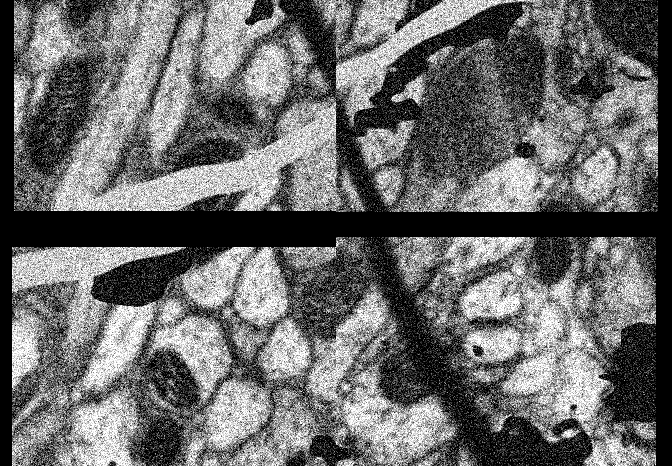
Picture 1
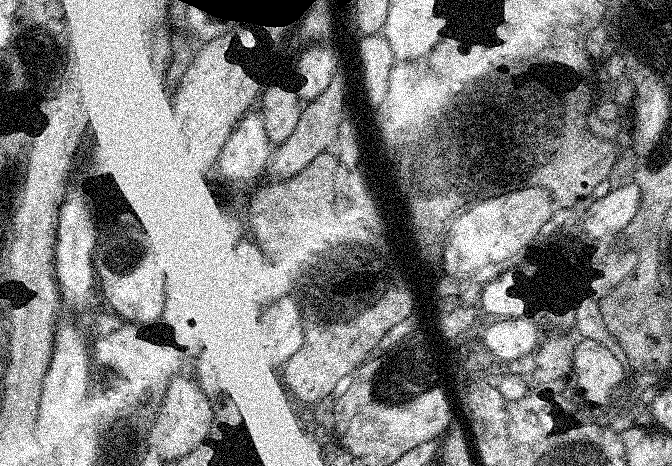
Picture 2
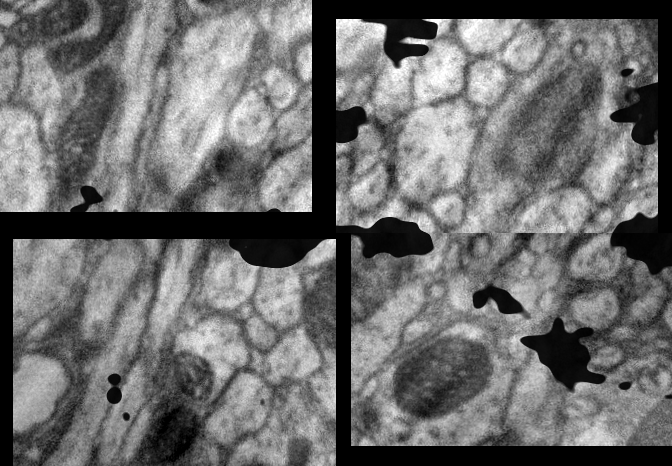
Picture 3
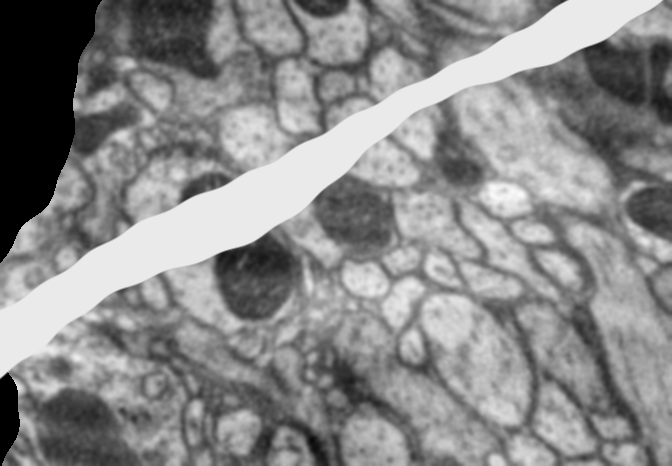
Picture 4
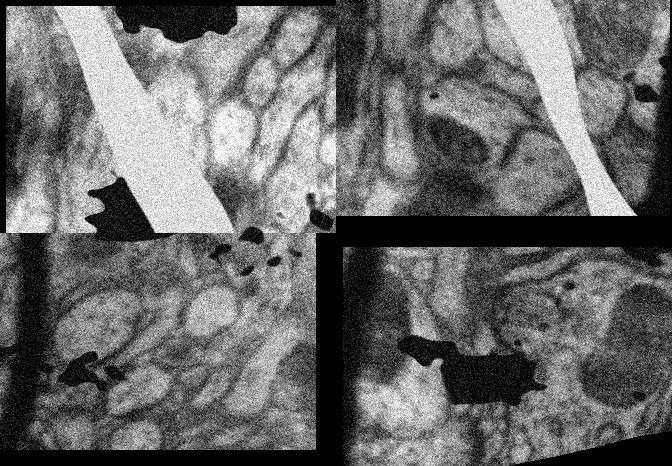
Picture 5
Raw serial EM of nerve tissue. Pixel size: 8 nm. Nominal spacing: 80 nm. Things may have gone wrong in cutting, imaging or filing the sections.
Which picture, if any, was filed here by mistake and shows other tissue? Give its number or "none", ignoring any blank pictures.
none

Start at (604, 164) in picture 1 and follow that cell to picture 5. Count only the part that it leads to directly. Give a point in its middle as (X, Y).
(213, 313)

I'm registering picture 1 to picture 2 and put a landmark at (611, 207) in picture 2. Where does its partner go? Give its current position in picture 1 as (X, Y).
(588, 170)

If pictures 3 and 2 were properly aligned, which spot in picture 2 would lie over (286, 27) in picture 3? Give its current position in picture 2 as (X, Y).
(289, 48)

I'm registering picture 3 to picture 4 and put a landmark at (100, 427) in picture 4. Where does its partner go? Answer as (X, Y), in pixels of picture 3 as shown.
(654, 438)

